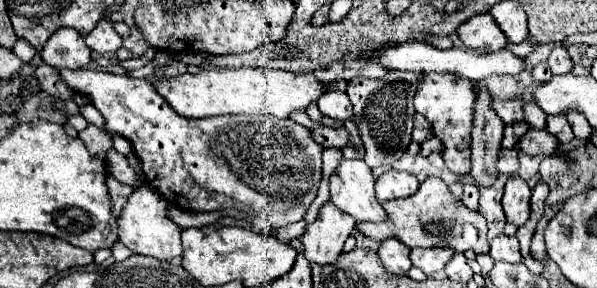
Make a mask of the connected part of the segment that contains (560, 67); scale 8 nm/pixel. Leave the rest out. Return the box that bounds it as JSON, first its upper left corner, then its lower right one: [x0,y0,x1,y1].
[548,47,574,75]

